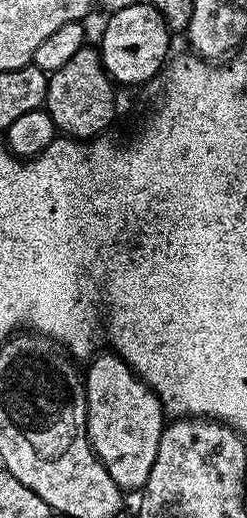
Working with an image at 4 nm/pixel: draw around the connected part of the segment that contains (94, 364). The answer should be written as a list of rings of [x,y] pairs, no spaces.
[[[112,351],[98,352],[88,362],[89,370],[83,373],[85,383],[85,430],[89,436],[95,455],[107,467],[107,475],[115,479],[117,486],[123,491],[140,491],[147,483],[147,475],[151,475],[151,467],[155,463],[155,455],[159,451],[161,432],[167,424],[167,414],[161,408],[161,400],[149,390],[148,385],[130,369],[126,361],[121,360]]]

